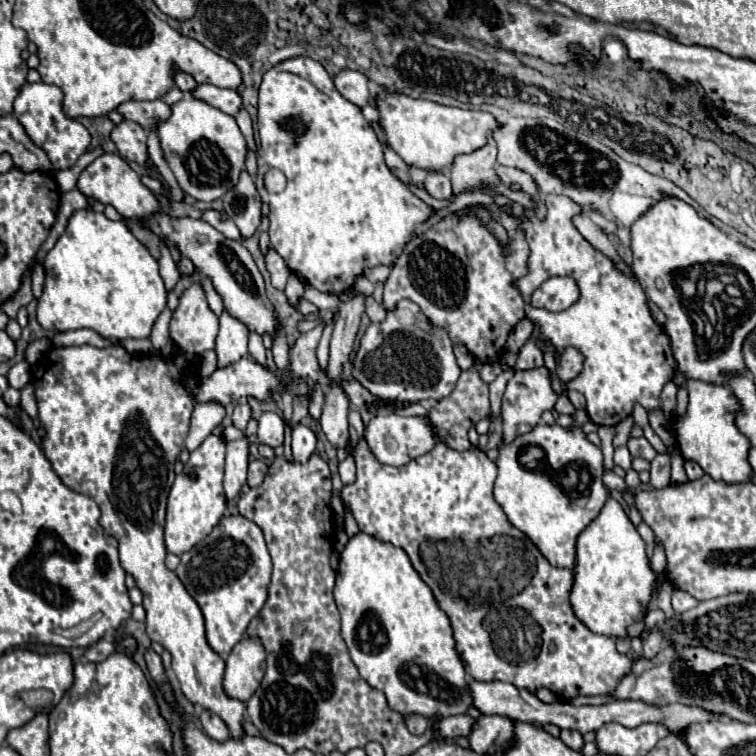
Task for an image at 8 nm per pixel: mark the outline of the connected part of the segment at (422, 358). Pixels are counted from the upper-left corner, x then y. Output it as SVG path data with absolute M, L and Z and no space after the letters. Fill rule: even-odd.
M400 300L380 324L370 324L352 360L352 378L368 392L404 402L446 398L454 390L460 372L448 332L434 326L412 300Z

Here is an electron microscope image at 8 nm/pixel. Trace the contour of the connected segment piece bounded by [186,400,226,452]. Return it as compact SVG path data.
M216 400L196 404L190 418L190 432L186 438L186 448L190 452L196 450L196 446L200 446L200 442L204 442L208 434L212 434L212 430L222 422L224 416L226 416L226 410Z

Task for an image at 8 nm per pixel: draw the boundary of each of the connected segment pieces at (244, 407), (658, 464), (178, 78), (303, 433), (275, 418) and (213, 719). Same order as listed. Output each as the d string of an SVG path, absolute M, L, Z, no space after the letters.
M242 400L240 404L236 404L234 408L234 414L232 414L232 424L238 428L238 430L246 430L246 424L250 420L250 406Z
M658 454L652 460L650 484L654 488L666 488L670 484L670 456L668 454Z
M176 72L176 74L174 74L174 84L176 84L182 92L192 92L192 90L196 88L194 78L192 78L190 74L186 74L186 72Z
M298 424L292 430L292 456L296 462L306 462L316 448L316 436L310 428Z
M264 412L258 420L258 442L270 448L278 448L284 442L284 420L276 412Z
M204 710L200 714L200 724L204 728L204 732L214 738L214 740L228 740L230 738L230 732L228 732L228 726L224 724L224 720L218 716L218 714L212 714L208 710Z

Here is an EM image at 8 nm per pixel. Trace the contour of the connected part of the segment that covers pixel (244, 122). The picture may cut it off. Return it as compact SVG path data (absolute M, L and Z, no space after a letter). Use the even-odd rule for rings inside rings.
M236 114L236 122L238 122L238 126L240 126L240 130L242 130L242 134L246 136L246 142L248 142L248 146L256 152L256 144L254 144L254 138L252 138L252 120L250 120L250 116L248 114Z

